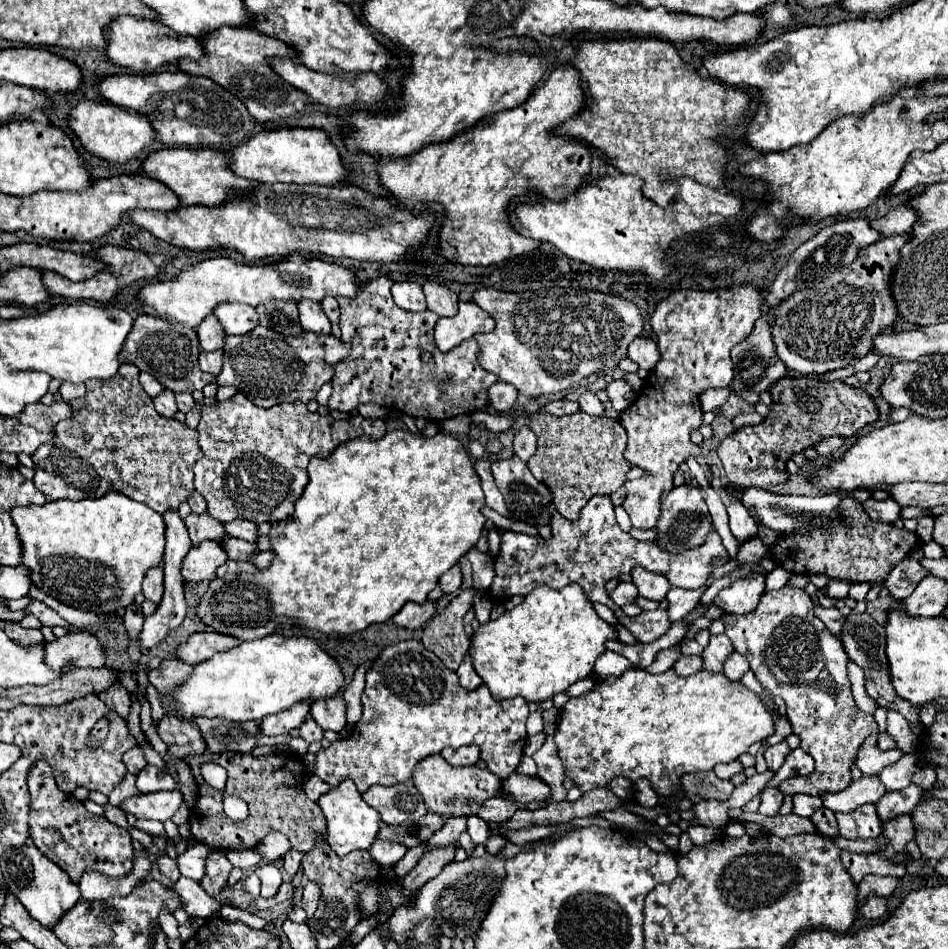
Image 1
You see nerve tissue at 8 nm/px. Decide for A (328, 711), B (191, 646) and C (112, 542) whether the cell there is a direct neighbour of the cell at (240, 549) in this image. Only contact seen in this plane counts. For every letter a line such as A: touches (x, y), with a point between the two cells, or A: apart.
A: apart
B: apart
C: apart

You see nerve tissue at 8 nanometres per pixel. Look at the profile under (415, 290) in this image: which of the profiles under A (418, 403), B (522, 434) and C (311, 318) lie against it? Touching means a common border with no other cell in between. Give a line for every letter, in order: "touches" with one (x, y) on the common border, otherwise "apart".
A: touches (400, 306)
B: apart
C: apart

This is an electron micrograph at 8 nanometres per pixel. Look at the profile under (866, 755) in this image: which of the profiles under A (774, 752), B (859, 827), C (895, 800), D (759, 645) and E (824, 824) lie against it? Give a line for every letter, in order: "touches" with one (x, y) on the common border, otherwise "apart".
A: apart
B: apart
C: apart
D: touches (861, 747)
E: apart

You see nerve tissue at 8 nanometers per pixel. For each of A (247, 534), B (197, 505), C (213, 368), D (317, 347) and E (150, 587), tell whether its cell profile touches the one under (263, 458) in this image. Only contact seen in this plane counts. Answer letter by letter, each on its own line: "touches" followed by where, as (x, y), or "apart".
A: touches (240, 518)
B: touches (203, 498)
C: apart
D: touches (270, 406)
E: apart

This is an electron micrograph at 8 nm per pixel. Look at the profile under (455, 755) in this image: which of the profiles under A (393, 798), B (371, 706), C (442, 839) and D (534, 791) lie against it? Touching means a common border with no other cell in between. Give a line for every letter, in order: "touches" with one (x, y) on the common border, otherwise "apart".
A: apart
B: touches (463, 745)
C: apart
D: apart

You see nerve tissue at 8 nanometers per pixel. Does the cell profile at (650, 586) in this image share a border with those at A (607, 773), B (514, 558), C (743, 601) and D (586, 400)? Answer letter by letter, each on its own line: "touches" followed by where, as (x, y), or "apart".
A: apart
B: touches (651, 571)
C: apart
D: apart

